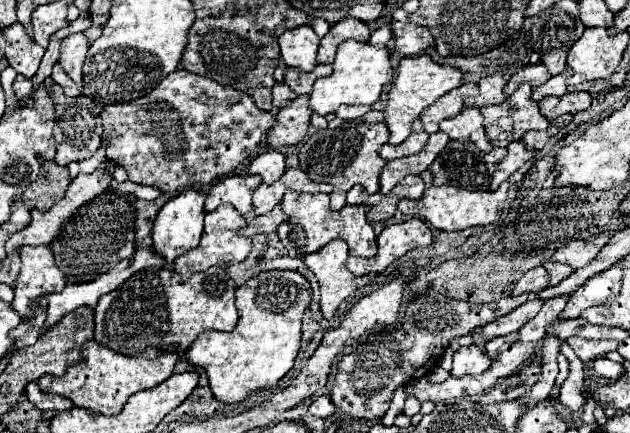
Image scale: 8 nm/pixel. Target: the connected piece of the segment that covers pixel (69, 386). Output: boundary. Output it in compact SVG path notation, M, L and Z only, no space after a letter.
M95 340L85 342L83 346L83 362L77 366L67 368L67 372L63 376L43 376L37 380L39 388L43 392L51 392L51 394L59 394L69 398L75 406L79 408L89 408L93 412L105 414L105 416L113 416L119 414L123 404L127 402L127 398L139 390L149 390L155 388L157 384L165 382L171 374L173 368L179 360L177 354L167 352L161 354L159 358L153 360L145 360L145 358L129 358L123 354L117 354L101 344L97 344Z

